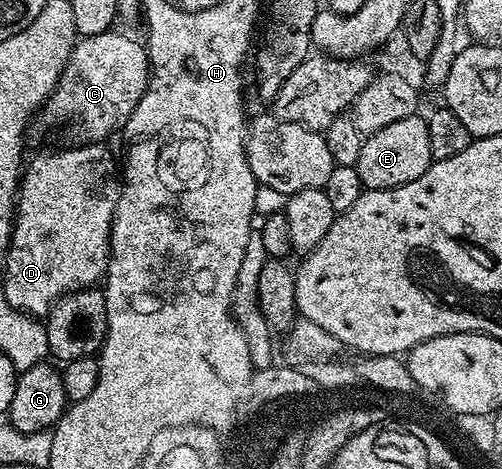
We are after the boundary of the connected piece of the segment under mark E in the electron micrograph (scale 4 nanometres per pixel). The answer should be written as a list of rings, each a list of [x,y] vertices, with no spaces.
[[[414,115],[399,119],[383,127],[383,131],[368,134],[359,151],[357,170],[365,189],[394,189],[403,183],[411,183],[423,175],[433,164],[431,155],[431,135],[427,135],[428,120],[424,116]]]

